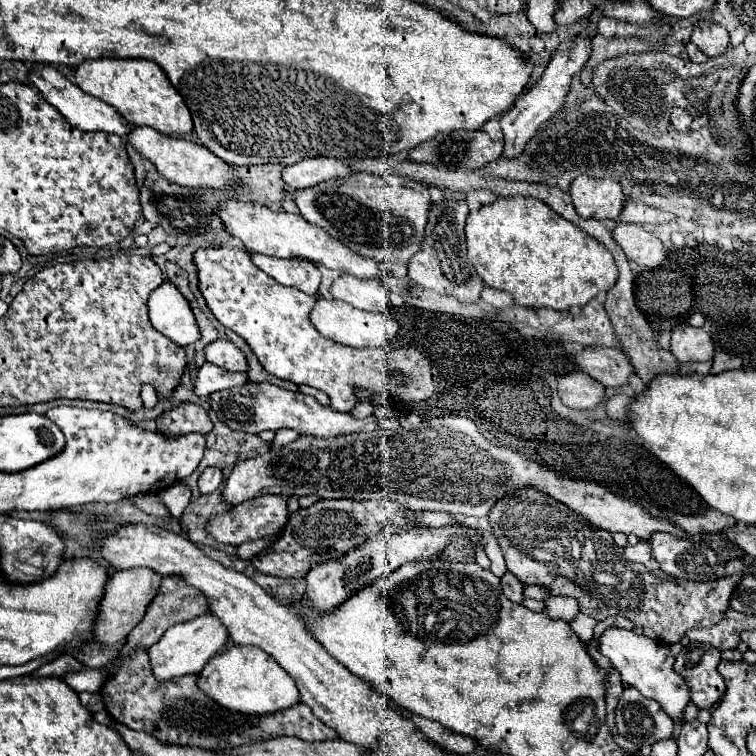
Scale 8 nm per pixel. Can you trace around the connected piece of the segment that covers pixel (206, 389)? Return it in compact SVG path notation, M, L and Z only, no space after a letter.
M205 362L197 372L197 378L193 382L193 392L199 398L209 398L209 394L213 394L217 390L243 386L245 382L247 382L245 372L229 372L229 370L215 366L215 364Z

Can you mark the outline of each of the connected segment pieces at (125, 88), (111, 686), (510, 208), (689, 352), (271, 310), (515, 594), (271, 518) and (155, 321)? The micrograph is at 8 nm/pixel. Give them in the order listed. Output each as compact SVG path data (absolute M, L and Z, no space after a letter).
M103 58L85 60L75 70L79 88L113 106L131 126L151 126L167 136L183 136L193 130L191 114L181 94L171 86L165 72L151 60Z
M135 650L129 658L125 658L117 668L117 674L105 680L105 684L101 686L101 696L105 708L117 722L167 744L195 746L203 750L225 750L277 736L295 736L307 742L325 742L337 738L337 732L325 726L319 718L315 718L311 708L307 708L303 702L299 702L291 710L283 710L273 716L247 718L239 714L229 714L229 710L215 706L215 702L211 702L211 698L207 698L197 688L195 674L175 678L175 682L155 682L155 678L151 678L147 650Z
M499 196L495 202L471 210L465 226L467 236L467 254L469 262L475 266L475 272L481 280L495 290L507 292L513 296L515 304L527 308L553 308L559 312L569 310L571 306L585 306L597 292L613 286L617 278L617 268L613 256L597 244L595 238L583 234L577 226L555 214L549 206L529 196Z
M683 324L673 328L671 354L681 364L707 362L707 360L713 360L713 340L705 330Z
M199 248L193 254L193 262L197 266L199 292L211 314L249 344L269 374L323 390L331 398L333 410L349 412L353 408L351 388L343 386L341 376L325 372L325 350L341 350L341 344L321 336L311 324L309 314L317 302L313 296L285 288L263 274L253 266L245 248Z
M505 572L503 574L503 578L501 578L501 586L503 586L503 594L511 600L511 602L515 602L515 604L519 604L519 602L523 602L523 584L519 582L519 578L515 578L515 574L511 574L511 572Z
M267 494L267 496L259 496L253 500L247 500L235 508L231 508L227 514L221 516L213 516L209 522L209 532L217 542L223 544L231 544L231 546L239 546L243 542L257 540L263 538L267 534L275 534L287 523L289 512L287 512L287 498L283 496L275 496L275 494Z
M163 282L151 292L149 320L155 330L179 346L187 346L199 340L199 328L187 300L169 282Z

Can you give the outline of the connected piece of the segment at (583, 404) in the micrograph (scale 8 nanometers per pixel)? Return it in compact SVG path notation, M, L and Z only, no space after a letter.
M581 370L559 376L559 396L571 408L593 410L605 398L605 386Z

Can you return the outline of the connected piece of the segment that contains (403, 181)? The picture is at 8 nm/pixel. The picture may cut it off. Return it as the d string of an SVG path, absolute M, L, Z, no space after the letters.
M353 172L345 178L325 180L317 186L297 190L293 192L293 202L309 224L339 238L355 254L371 258L377 264L407 264L421 248L431 196L427 186L399 174L375 176Z

